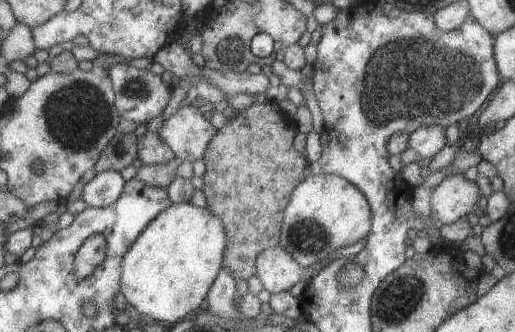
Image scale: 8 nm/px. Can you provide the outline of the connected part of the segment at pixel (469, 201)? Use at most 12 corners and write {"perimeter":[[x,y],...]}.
{"perimeter":[[463,173],[446,175],[429,206],[442,224],[476,211],[483,194]]}

